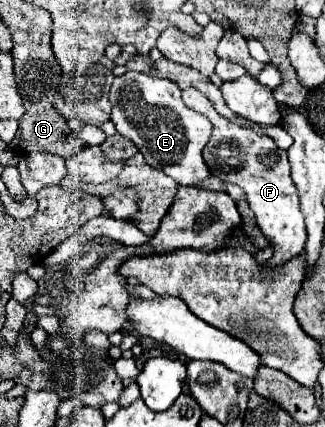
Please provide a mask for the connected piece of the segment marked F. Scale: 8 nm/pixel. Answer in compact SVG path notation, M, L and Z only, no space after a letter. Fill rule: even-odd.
M193 87L185 89L183 101L189 109L199 111L213 123L213 135L211 135L207 147L203 149L205 163L211 169L211 175L221 177L227 183L235 183L247 193L249 207L255 213L255 223L261 229L261 233L267 235L269 245L273 247L273 255L267 261L267 267L273 269L273 267L279 267L279 265L291 261L293 257L297 257L299 251L303 251L303 247L305 247L307 231L303 225L303 213L299 211L297 189L289 175L287 153L283 149L279 149L271 137L259 135L247 127L233 125L229 119L221 117L213 109L211 101L197 89L193 89ZM223 169L237 169L237 171L223 171Z

